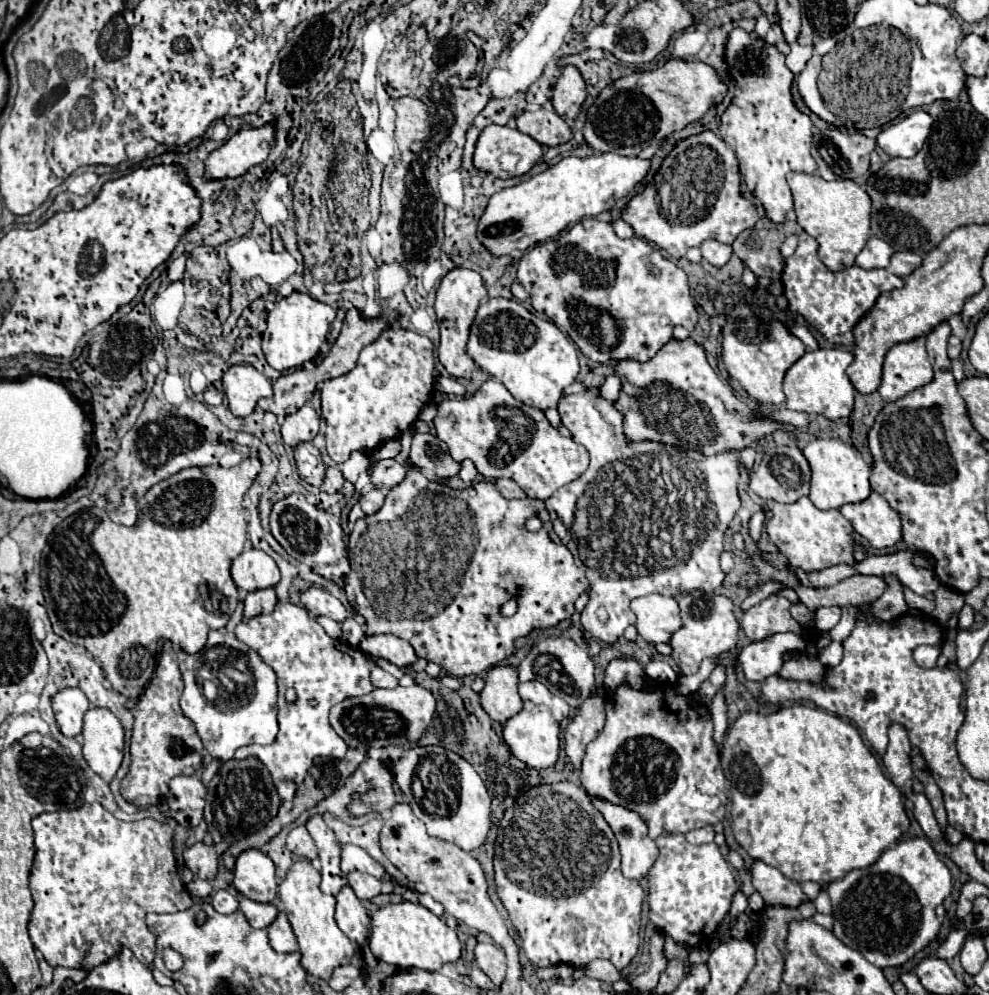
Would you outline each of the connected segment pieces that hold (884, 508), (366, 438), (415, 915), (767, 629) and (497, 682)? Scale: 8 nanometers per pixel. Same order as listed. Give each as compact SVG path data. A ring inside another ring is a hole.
M872 493L862 503L842 505L840 513L874 549L894 547L902 541L902 519L878 493Z
M390 325L374 343L360 351L356 367L336 379L328 379L322 387L322 417L326 421L326 451L340 465L352 451L372 453L382 443L400 437L418 417L422 405L430 401L434 389L434 353L432 341L426 335L406 331L398 325Z
M410 901L390 903L372 915L370 949L378 961L386 961L396 969L426 969L440 971L444 963L454 963L460 957L462 945L456 933L426 907Z
M770 595L762 603L750 607L744 613L740 625L750 641L760 641L772 633L802 631L802 625L790 615L790 601L780 595Z
M510 665L492 667L486 673L486 685L480 693L484 711L492 721L506 723L514 713L522 711L522 697L518 697L518 671Z

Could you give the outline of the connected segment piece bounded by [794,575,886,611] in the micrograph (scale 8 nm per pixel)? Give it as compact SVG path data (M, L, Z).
M848 577L832 587L826 589L810 589L810 587L794 587L800 601L816 611L820 607L842 607L842 605L860 605L866 601L874 601L884 591L884 579L882 577Z

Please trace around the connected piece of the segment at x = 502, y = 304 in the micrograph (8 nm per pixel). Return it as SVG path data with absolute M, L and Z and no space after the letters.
M494 297L494 299L488 299L484 305L480 305L478 315L470 329L468 353L486 373L496 377L518 401L542 411L550 407L556 409L558 401L564 397L564 389L572 385L580 373L574 341L568 339L548 317L544 319L544 315L532 313L522 303L504 299L504 297Z

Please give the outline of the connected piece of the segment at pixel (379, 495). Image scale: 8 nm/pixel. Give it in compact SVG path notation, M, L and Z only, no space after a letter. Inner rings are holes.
M374 489L374 491L362 495L360 501L350 511L350 523L358 521L362 517L368 517L368 515L372 515L376 511L380 511L380 507L384 505L384 499L386 499L386 495L384 495L382 489Z

